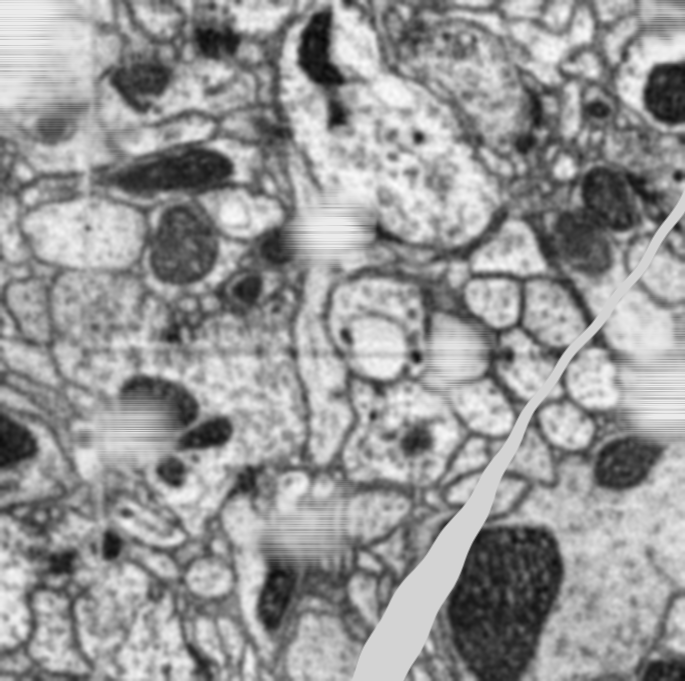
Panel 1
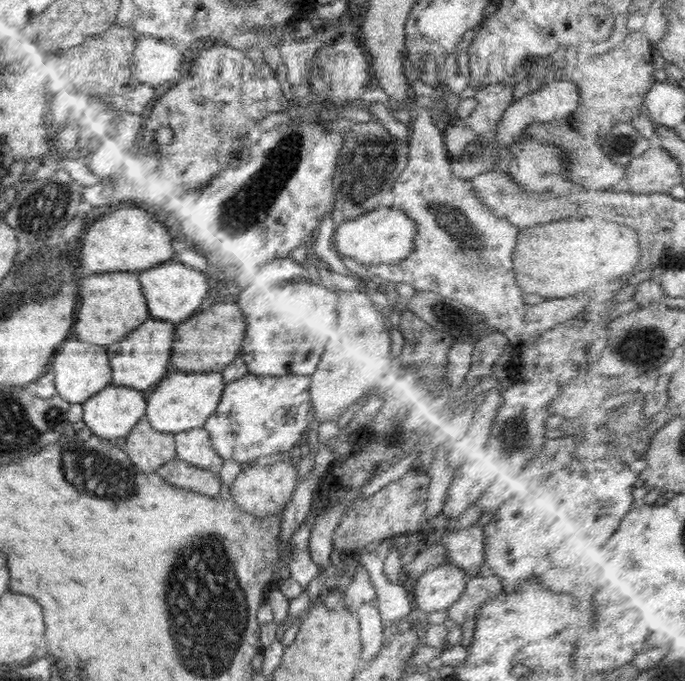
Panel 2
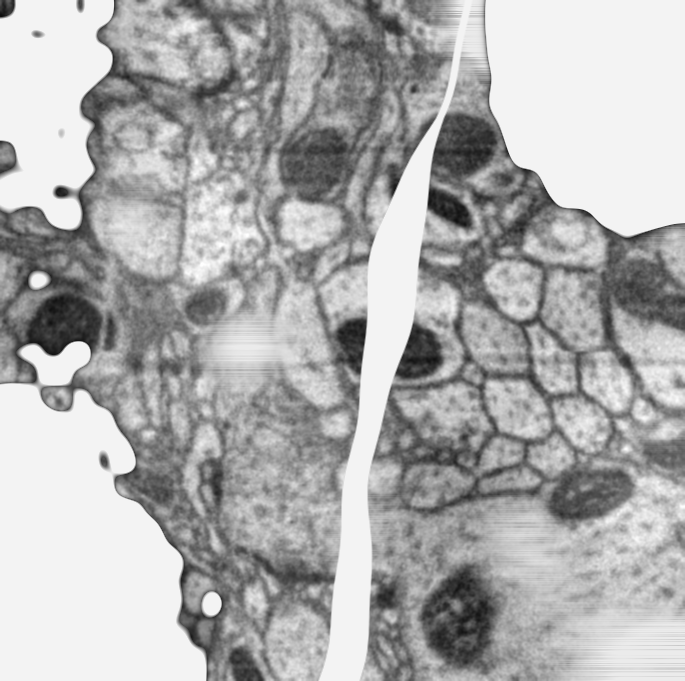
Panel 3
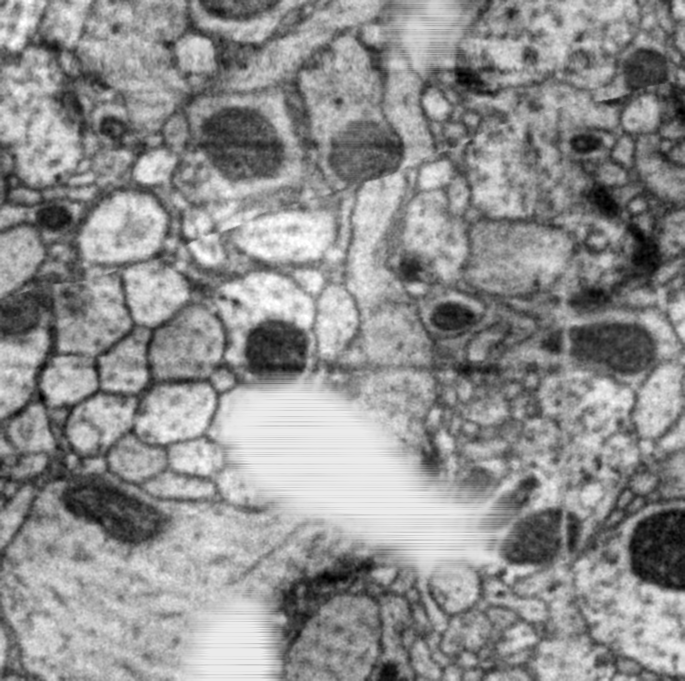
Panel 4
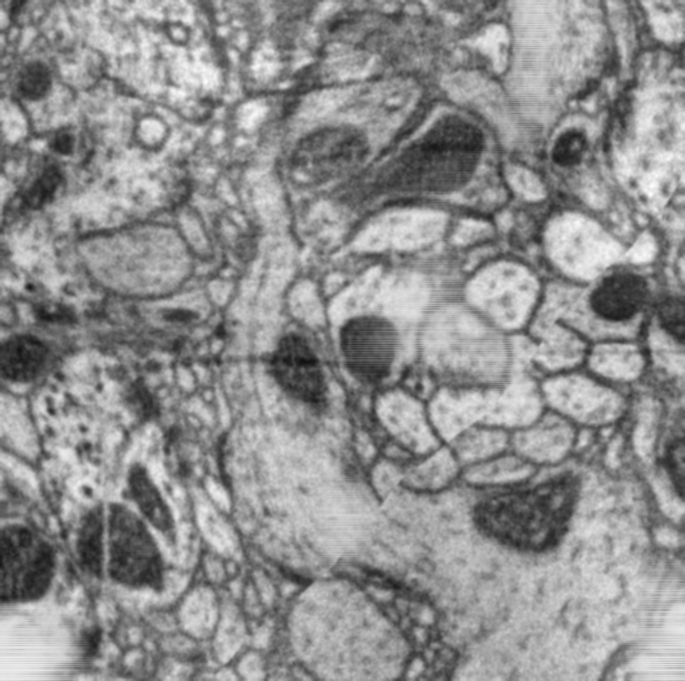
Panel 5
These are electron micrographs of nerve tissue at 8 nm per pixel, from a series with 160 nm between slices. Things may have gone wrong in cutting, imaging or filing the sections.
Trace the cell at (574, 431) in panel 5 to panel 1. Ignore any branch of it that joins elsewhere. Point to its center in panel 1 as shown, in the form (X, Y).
(534, 459)

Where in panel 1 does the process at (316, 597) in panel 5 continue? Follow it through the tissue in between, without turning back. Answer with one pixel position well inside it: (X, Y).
(326, 659)

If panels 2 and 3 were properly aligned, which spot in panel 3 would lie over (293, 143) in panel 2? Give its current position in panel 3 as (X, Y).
(383, 136)

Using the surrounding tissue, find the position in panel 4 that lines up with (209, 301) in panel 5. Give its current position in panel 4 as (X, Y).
(437, 303)

